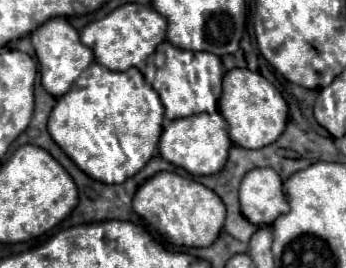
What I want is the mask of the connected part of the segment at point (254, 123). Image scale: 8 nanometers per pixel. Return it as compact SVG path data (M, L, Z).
M233 69L223 77L223 95L219 111L229 125L229 137L235 145L245 149L261 149L279 139L287 125L287 103L283 95L259 73L249 69Z

